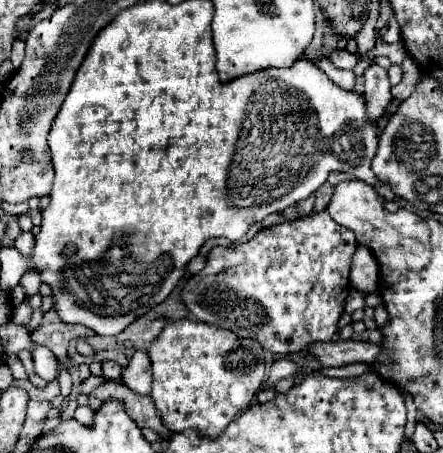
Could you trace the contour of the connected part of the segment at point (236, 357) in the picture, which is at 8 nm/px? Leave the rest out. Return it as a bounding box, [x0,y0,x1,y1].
[150,319,266,437]

